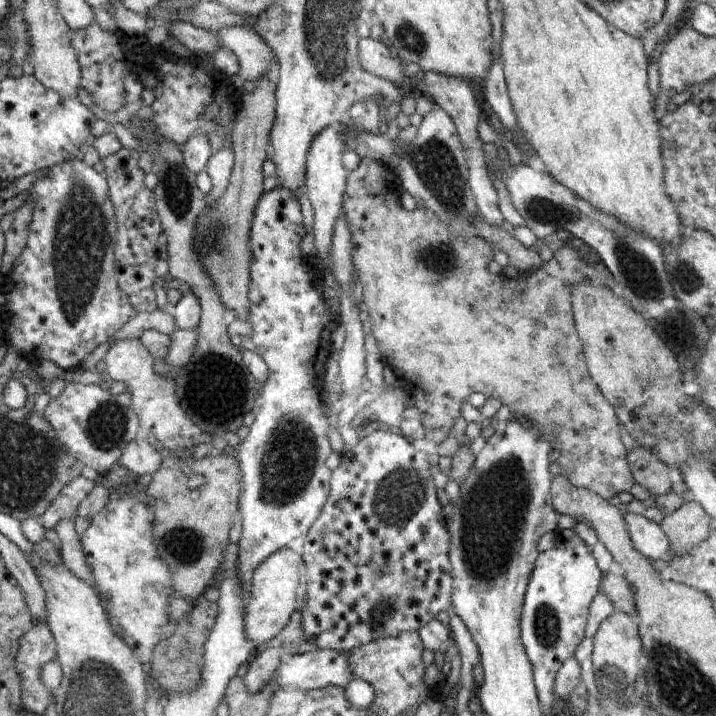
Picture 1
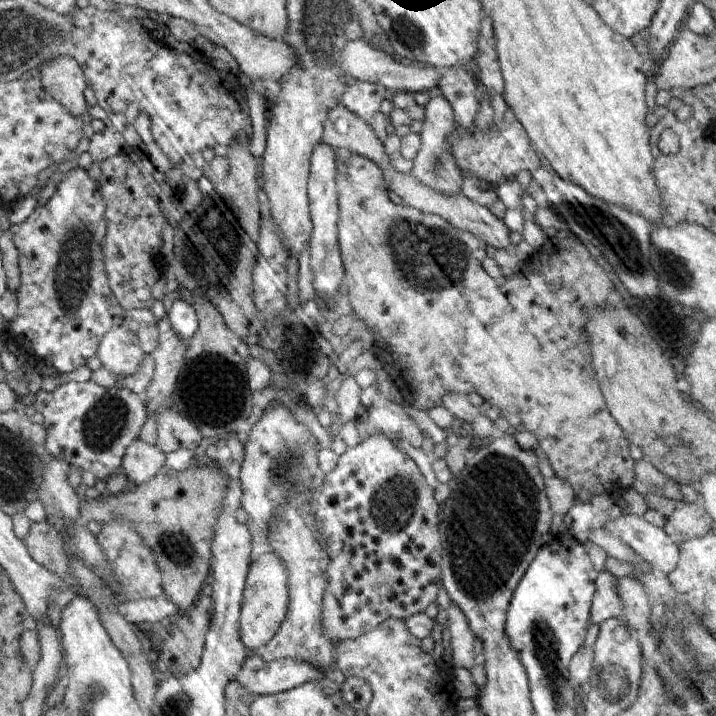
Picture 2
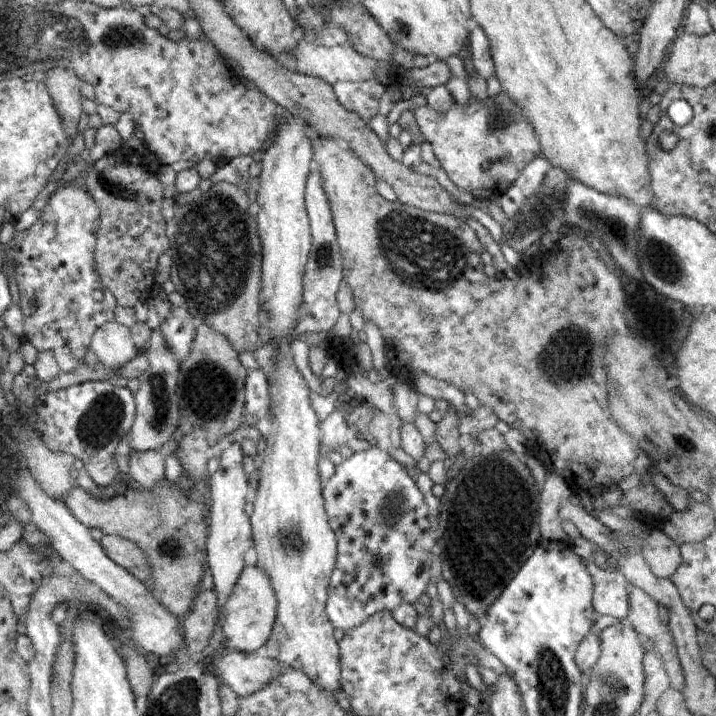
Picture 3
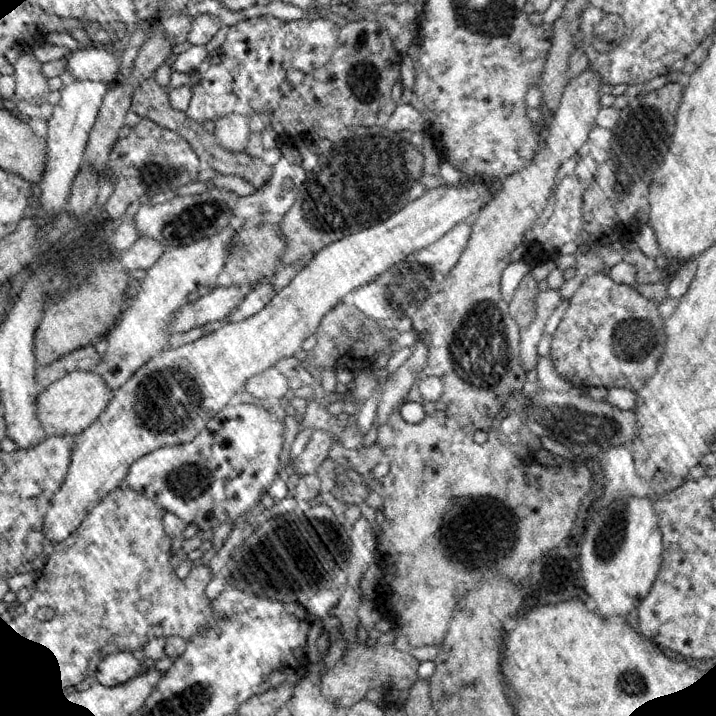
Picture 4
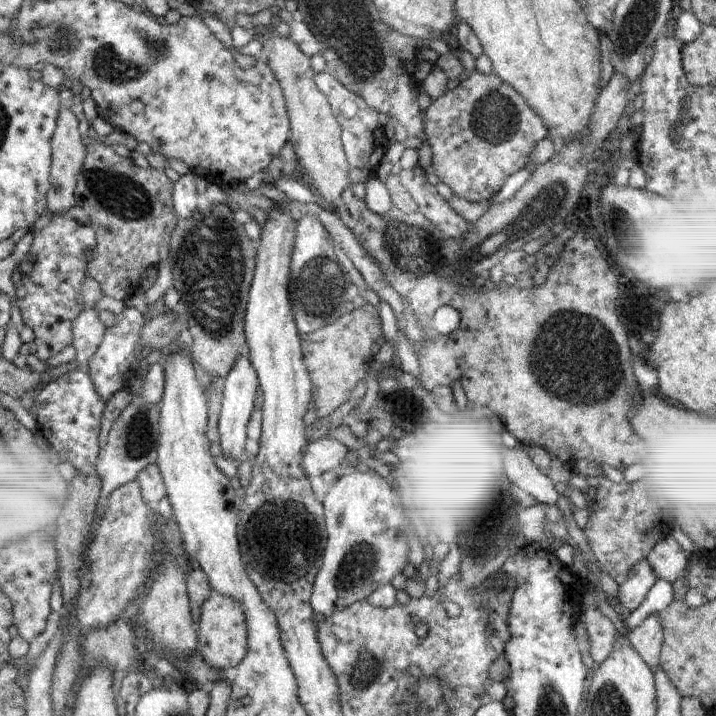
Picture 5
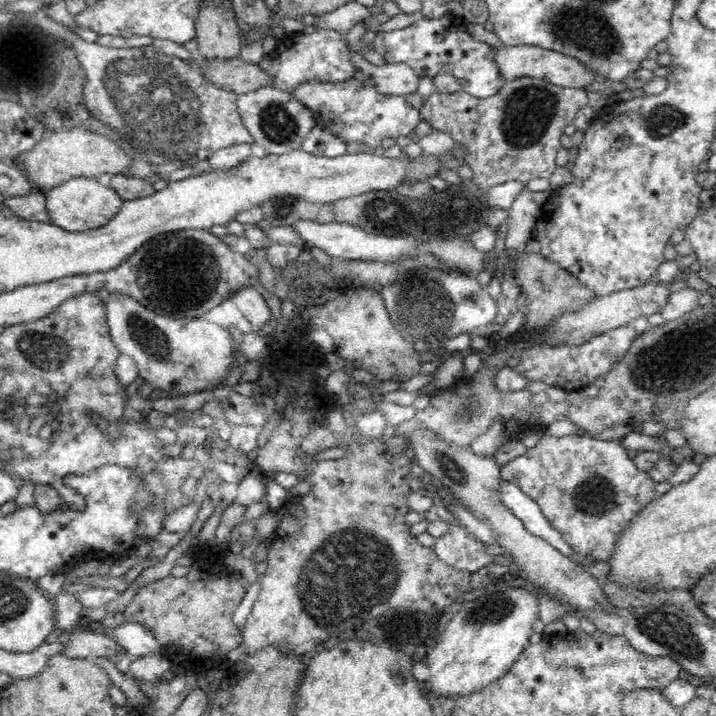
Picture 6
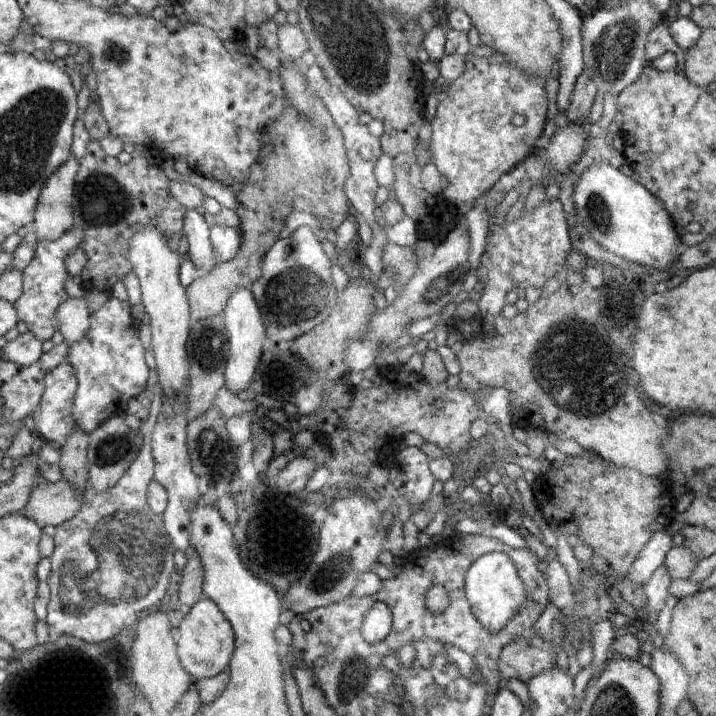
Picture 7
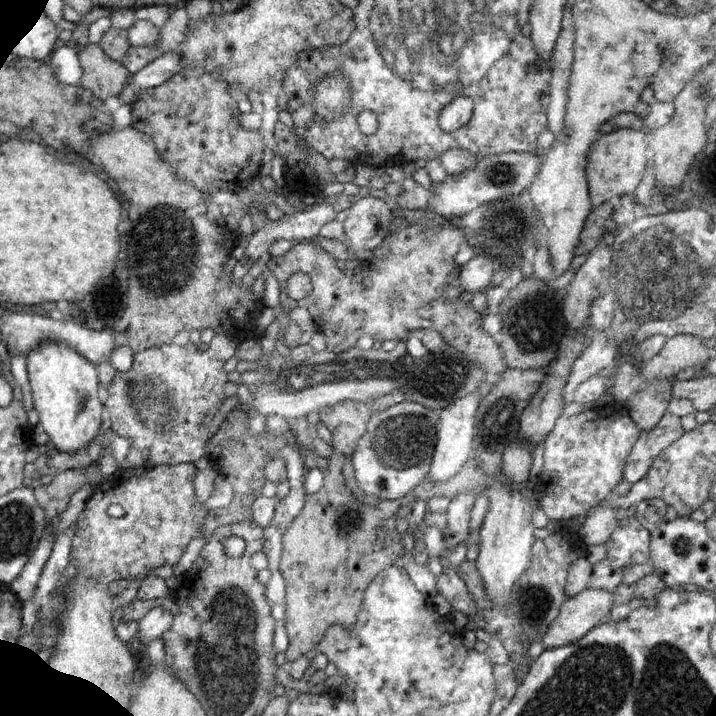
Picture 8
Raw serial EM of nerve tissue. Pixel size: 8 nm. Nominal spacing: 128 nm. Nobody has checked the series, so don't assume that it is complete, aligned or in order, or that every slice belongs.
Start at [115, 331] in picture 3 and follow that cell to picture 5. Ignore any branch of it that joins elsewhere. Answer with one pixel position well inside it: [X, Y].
[89, 330]

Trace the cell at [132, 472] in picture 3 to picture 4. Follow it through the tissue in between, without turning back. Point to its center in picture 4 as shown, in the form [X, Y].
[146, 251]

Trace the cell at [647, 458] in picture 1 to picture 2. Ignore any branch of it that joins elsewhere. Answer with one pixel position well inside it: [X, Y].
[650, 481]

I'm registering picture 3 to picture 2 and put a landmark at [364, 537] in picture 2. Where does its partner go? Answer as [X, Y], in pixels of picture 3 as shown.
[364, 537]

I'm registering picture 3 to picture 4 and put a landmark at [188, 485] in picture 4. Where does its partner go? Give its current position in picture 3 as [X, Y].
[368, 570]

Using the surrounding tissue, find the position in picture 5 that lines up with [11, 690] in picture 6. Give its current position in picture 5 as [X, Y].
[698, 697]

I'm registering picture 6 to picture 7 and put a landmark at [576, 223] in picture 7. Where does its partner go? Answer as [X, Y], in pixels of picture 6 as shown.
[488, 579]

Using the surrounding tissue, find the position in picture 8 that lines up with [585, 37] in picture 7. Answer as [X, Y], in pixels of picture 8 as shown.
[18, 556]

